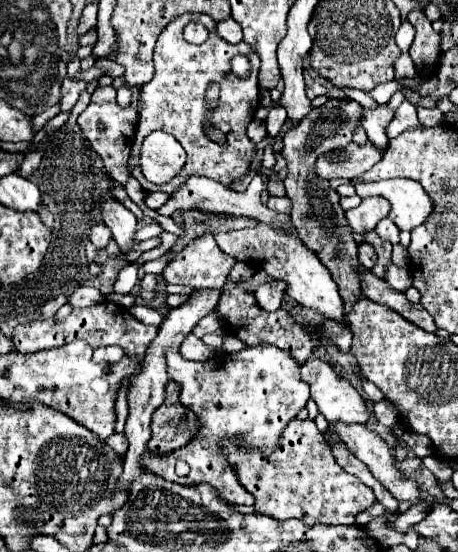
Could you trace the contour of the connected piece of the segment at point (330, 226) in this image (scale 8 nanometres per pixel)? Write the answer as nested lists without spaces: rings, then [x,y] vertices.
[[[329,99],[323,107],[313,109],[299,125],[291,127],[283,135],[283,159],[287,161],[287,177],[285,177],[285,189],[287,197],[293,203],[291,219],[303,239],[303,243],[315,251],[319,261],[331,271],[333,281],[337,283],[345,313],[353,309],[357,299],[361,299],[361,287],[357,283],[357,267],[361,265],[357,259],[357,243],[351,237],[351,227],[345,221],[345,211],[339,205],[339,193],[329,185],[327,179],[317,177],[313,173],[313,165],[319,155],[339,149],[351,141],[351,133],[355,127],[361,125],[361,113],[363,107],[355,101],[337,101]]]

